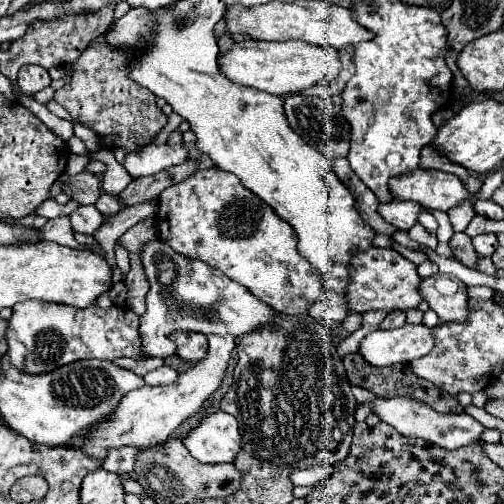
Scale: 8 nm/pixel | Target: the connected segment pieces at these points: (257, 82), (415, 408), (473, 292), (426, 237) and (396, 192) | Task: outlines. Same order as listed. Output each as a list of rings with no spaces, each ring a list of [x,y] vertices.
[[[248,39],[248,41],[236,41],[230,51],[222,53],[218,57],[218,67],[222,75],[236,85],[252,87],[272,95],[288,95],[288,93],[292,95],[306,87],[312,87],[324,77],[334,79],[334,75],[338,75],[340,71],[340,59],[334,49],[314,47],[302,41],[274,43],[274,41]]]
[[[378,397],[374,401],[368,403],[372,407],[372,413],[380,417],[380,421],[392,425],[400,435],[406,437],[420,437],[426,439],[430,443],[436,443],[444,449],[460,449],[466,443],[478,439],[480,441],[480,433],[484,431],[484,427],[470,417],[468,413],[460,413],[460,415],[440,415],[436,413],[432,407],[428,407],[426,403],[420,403],[416,399],[408,399],[408,397]]]
[[[468,286],[466,287],[466,293],[470,298],[482,300],[490,300],[494,295],[493,289],[486,286]]]
[[[416,223],[416,225],[412,227],[412,231],[408,231],[408,233],[410,233],[410,239],[414,239],[414,241],[418,241],[418,243],[430,247],[430,249],[436,249],[436,245],[438,245],[436,235],[430,235],[420,223]]]
[[[414,169],[388,181],[390,195],[398,201],[414,201],[424,209],[448,211],[468,199],[468,191],[456,175]]]

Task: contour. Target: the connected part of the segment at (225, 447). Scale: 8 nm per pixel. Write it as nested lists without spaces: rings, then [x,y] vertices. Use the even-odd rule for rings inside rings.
[[[210,413],[182,439],[182,443],[200,463],[232,463],[240,449],[238,423],[230,413]]]

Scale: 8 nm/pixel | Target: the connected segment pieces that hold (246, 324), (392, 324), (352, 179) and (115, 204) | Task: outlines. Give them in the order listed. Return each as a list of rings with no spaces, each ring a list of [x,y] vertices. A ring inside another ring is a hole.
[[[152,241],[142,249],[142,263],[150,283],[146,295],[146,313],[140,317],[140,339],[142,339],[142,359],[158,357],[166,359],[176,355],[176,343],[170,341],[170,333],[176,329],[198,331],[204,335],[234,335],[242,337],[246,333],[268,327],[274,321],[274,309],[258,301],[242,285],[230,281],[222,271],[212,269],[202,261],[192,261],[168,247],[162,241]],[[166,269],[176,269],[176,277],[170,287],[164,287],[158,277]]]
[[[392,311],[386,315],[386,319],[378,325],[378,329],[398,329],[406,323],[406,315],[404,311]]]
[[[336,159],[334,163],[334,171],[340,177],[340,181],[348,187],[348,191],[354,195],[356,199],[356,211],[360,213],[360,217],[366,221],[366,225],[376,231],[376,233],[384,233],[384,235],[392,235],[396,231],[396,227],[392,227],[390,223],[386,223],[380,215],[378,215],[378,199],[376,195],[364,187],[364,183],[350,171],[348,159]]]
[[[106,193],[100,195],[100,199],[96,201],[96,207],[98,207],[98,211],[104,213],[104,215],[116,215],[116,213],[120,213],[120,211],[124,209],[116,195],[106,195]]]

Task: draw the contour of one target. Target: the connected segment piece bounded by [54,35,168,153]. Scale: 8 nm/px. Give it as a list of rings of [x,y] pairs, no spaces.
[[[104,35],[98,37],[90,47],[72,63],[72,75],[62,89],[54,93],[54,101],[60,103],[72,117],[92,129],[106,149],[124,147],[128,153],[146,147],[166,125],[166,115],[160,115],[156,97],[134,81],[126,79],[128,51],[114,51],[104,45]]]

